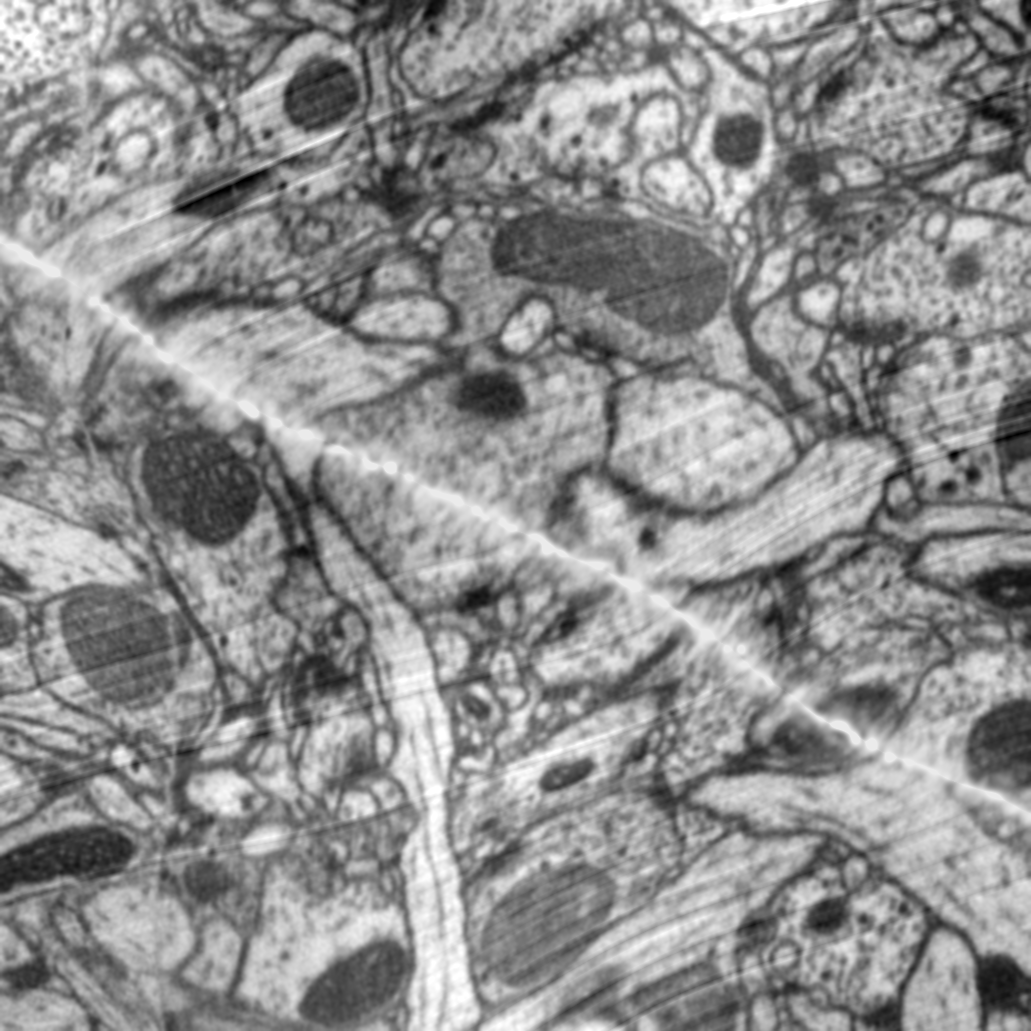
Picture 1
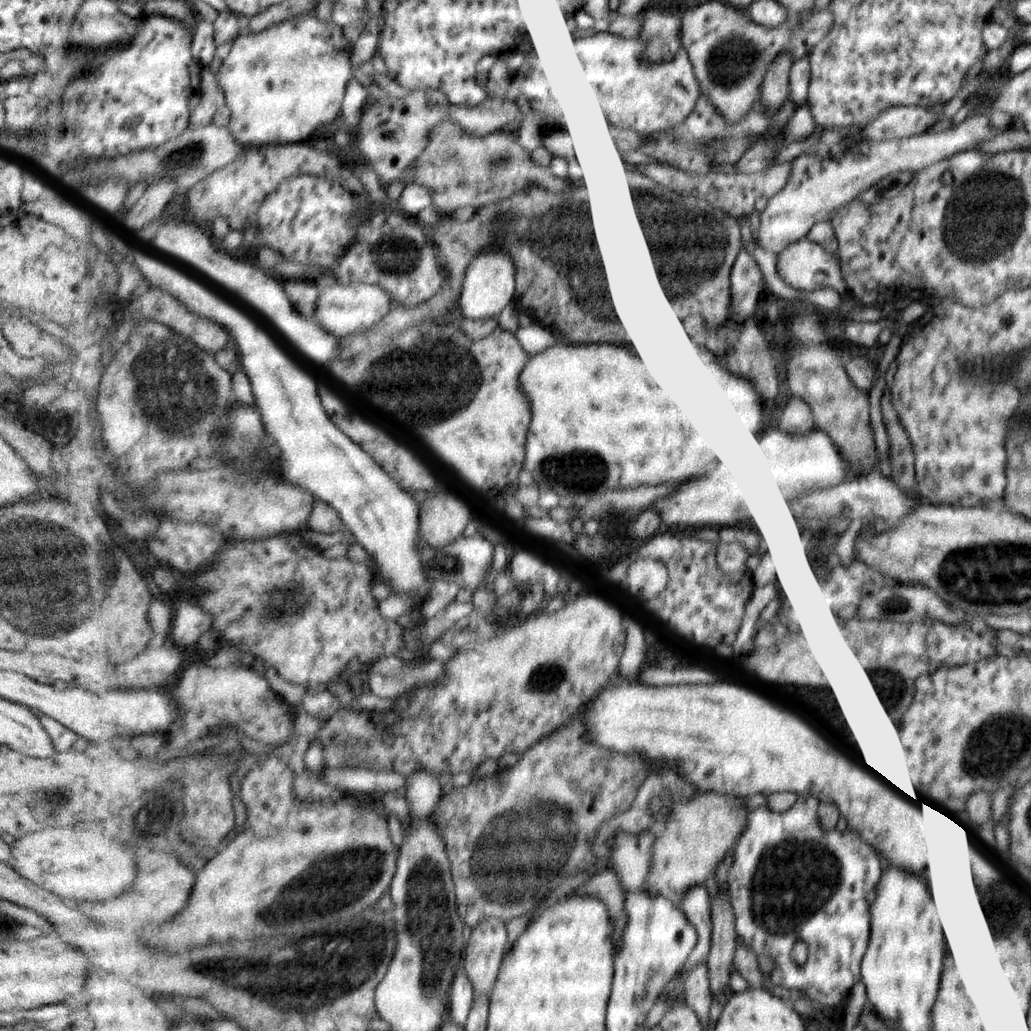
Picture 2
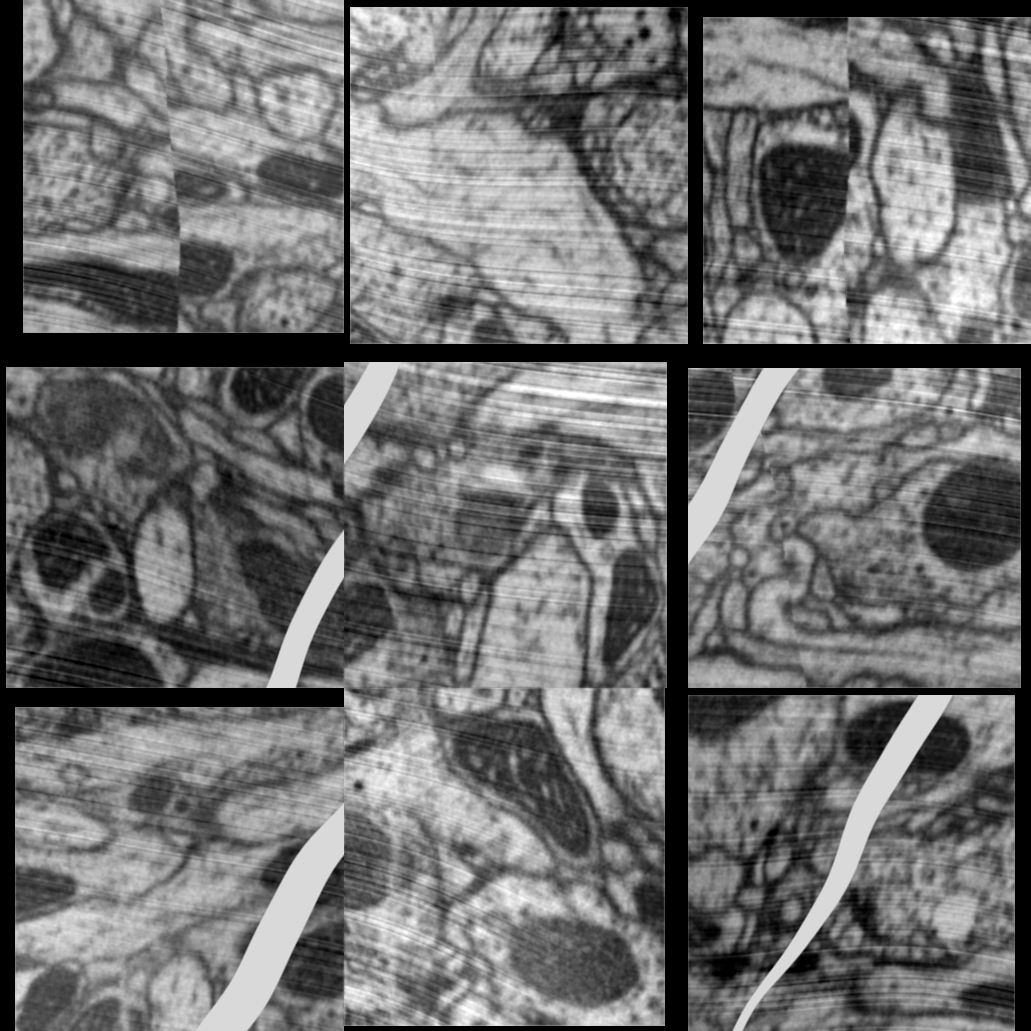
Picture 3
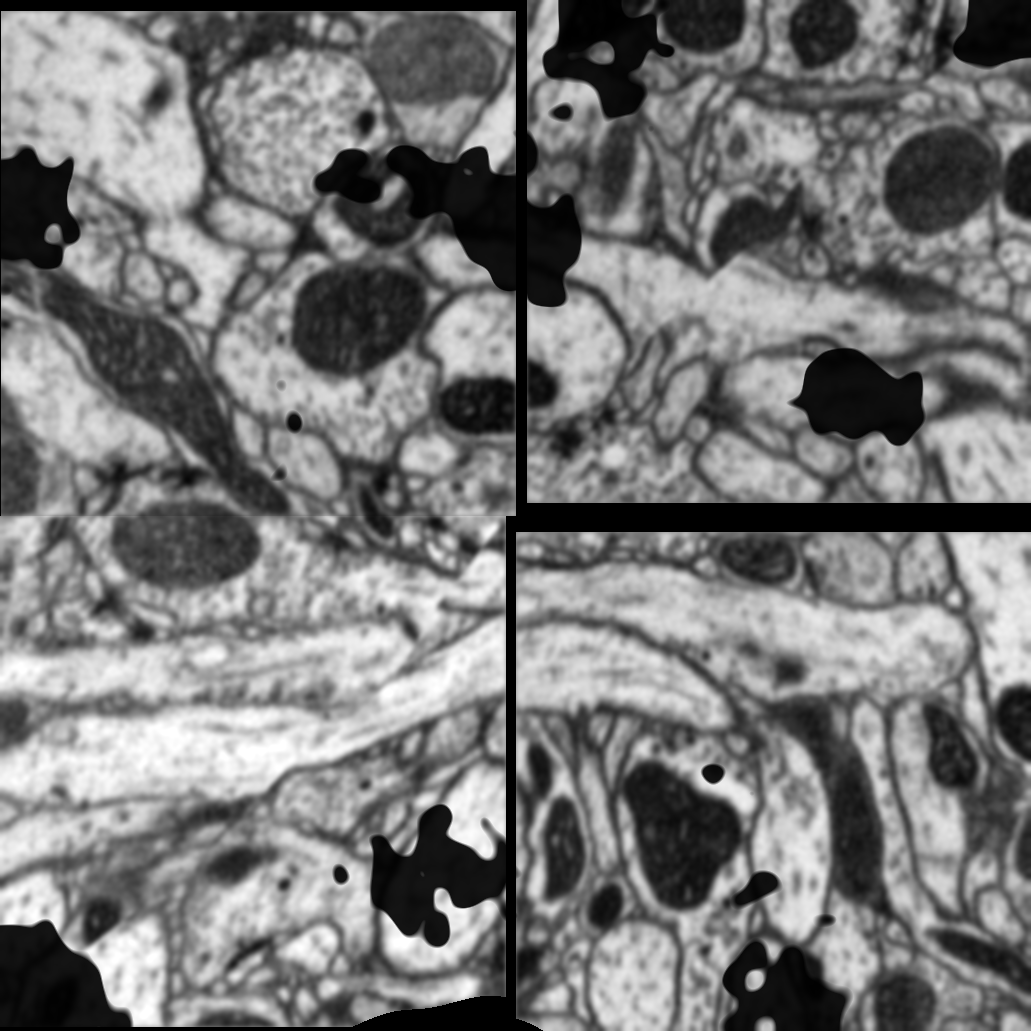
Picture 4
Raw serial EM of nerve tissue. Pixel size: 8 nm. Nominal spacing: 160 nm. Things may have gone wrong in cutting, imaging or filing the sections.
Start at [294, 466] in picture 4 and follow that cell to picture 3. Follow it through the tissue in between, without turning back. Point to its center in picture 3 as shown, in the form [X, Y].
[714, 882]

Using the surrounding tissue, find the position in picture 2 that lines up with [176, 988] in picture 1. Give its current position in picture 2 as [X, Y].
[131, 923]

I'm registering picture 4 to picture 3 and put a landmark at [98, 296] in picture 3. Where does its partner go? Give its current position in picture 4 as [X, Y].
[681, 629]

